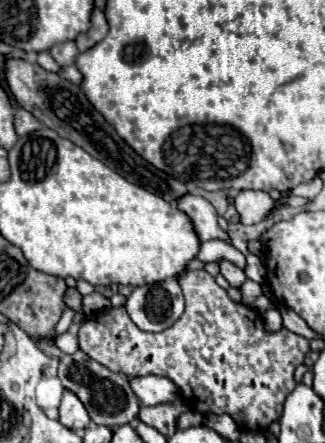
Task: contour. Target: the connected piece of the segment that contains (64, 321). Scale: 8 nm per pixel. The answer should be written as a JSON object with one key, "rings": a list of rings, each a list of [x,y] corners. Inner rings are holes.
{"rings":[[[69,307],[68,309],[66,309],[66,311],[64,311],[62,317],[60,318],[60,321],[58,322],[58,325],[56,326],[56,333],[54,335],[54,339],[47,341],[48,343],[54,344],[55,338],[65,333],[69,329],[70,325],[72,324],[74,315],[75,312],[72,311],[72,309],[70,309]]]}

